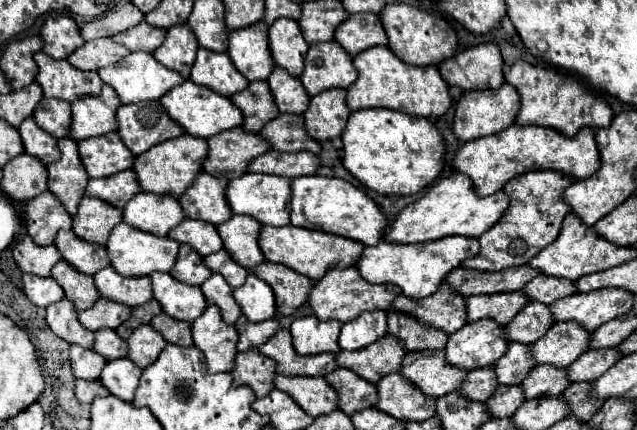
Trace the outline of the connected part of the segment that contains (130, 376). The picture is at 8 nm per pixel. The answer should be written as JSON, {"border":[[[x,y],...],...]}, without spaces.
{"border":[[[127,357],[123,359],[115,359],[109,361],[99,377],[99,381],[119,399],[123,401],[133,401],[139,377],[141,377],[141,369]]]}

